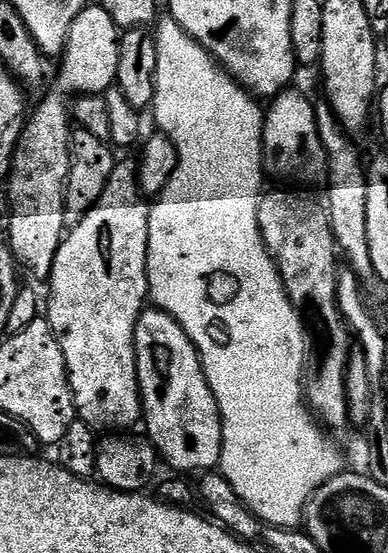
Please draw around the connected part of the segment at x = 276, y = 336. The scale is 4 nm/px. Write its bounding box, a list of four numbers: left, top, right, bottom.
[148,18,342,530]

